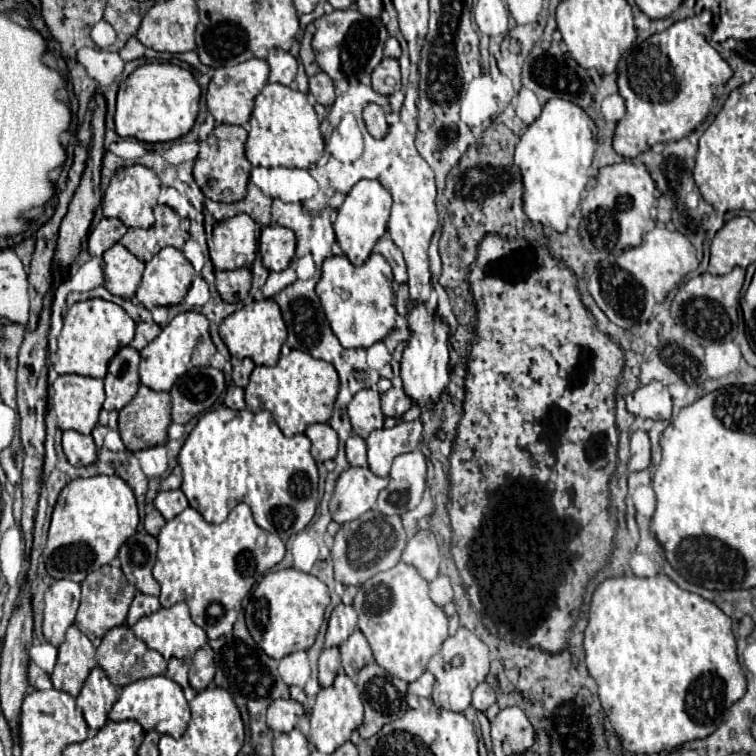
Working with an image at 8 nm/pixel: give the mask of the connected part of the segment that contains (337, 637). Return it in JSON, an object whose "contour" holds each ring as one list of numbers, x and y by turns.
{"contour":[[338,605,330,619,326,631,326,645,324,647,340,647,358,627,358,617,352,605]]}

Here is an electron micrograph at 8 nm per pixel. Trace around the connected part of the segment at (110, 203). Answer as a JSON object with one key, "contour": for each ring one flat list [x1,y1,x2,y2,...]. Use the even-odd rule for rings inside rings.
{"contour":[[126,165,120,167,116,171,116,175,112,177,104,199,102,199,102,211,104,217,116,217,120,219,126,227,140,227,140,229,148,229,154,225,154,213,152,209,158,203,158,193,160,193,160,179,158,175,144,167,144,165]]}

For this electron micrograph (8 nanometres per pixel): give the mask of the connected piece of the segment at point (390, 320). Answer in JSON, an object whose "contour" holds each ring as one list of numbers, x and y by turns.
{"contour":[[372,253,360,267,354,267,346,257,328,257,322,265,322,277,316,293,324,305,324,313,334,335,346,349,366,349,376,341,382,341,394,329,394,277,388,261,378,253]]}

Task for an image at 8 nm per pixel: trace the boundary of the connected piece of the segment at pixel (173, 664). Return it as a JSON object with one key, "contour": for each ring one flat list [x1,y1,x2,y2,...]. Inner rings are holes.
{"contour":[[172,657,172,659,168,661,168,669,166,669,164,675,166,675,168,679,176,681,176,683,184,689,186,699,192,699,192,697,194,697,194,691,192,691,192,687,188,685,188,669,190,669,190,665,188,665,186,661]]}

